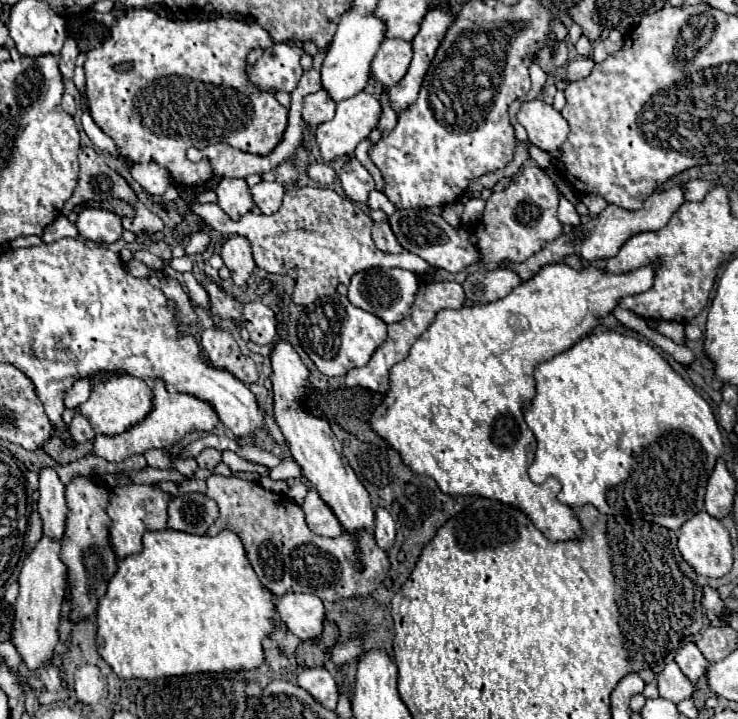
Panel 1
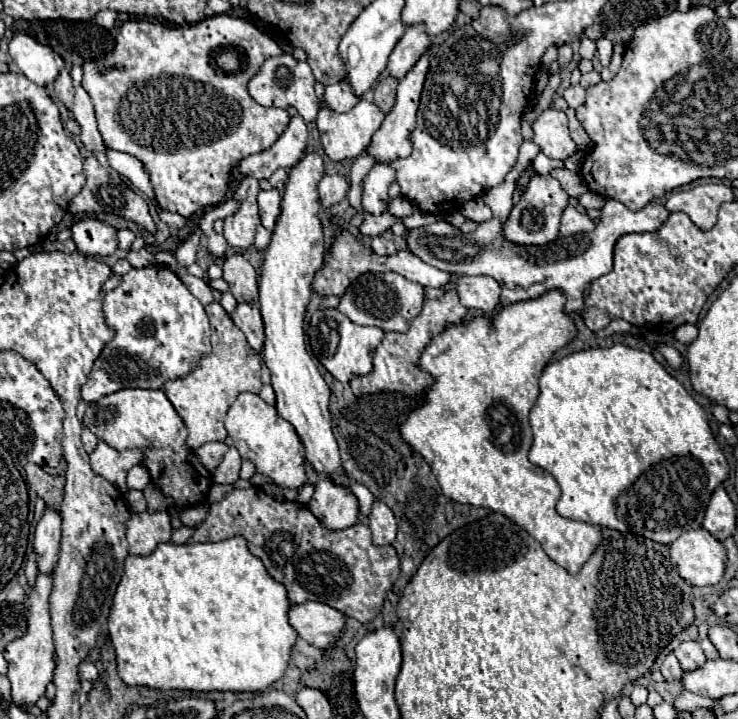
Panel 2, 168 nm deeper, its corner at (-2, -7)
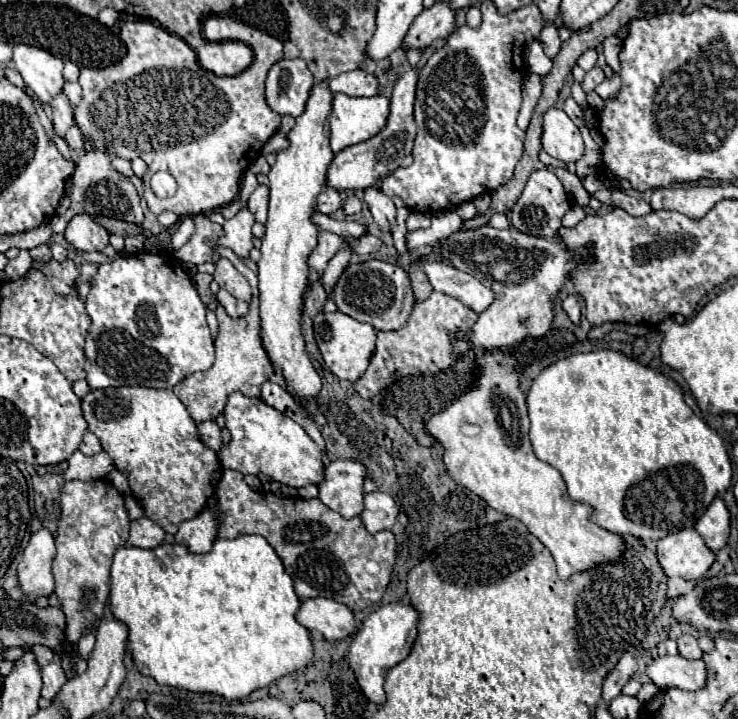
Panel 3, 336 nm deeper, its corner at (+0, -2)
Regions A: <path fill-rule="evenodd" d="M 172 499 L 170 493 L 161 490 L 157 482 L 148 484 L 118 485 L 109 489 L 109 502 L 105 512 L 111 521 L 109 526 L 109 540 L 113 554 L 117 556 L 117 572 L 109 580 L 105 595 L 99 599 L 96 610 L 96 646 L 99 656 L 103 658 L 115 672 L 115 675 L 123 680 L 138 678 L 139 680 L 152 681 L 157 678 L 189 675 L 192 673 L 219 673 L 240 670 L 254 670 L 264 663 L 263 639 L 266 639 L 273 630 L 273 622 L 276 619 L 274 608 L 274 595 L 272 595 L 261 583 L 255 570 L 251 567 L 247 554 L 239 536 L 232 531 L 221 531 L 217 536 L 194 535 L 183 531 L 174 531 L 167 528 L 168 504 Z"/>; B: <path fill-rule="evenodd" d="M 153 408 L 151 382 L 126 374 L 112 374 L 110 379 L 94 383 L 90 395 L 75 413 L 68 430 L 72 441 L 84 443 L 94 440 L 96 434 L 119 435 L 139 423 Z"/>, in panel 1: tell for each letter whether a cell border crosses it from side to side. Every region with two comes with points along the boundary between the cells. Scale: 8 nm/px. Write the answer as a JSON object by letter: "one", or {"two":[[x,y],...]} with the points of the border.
{"A":{"two":[[166,528],[147,530],[141,537],[141,549],[118,560]]},"B":{"two":[[78,412],[86,419],[95,434]]}}

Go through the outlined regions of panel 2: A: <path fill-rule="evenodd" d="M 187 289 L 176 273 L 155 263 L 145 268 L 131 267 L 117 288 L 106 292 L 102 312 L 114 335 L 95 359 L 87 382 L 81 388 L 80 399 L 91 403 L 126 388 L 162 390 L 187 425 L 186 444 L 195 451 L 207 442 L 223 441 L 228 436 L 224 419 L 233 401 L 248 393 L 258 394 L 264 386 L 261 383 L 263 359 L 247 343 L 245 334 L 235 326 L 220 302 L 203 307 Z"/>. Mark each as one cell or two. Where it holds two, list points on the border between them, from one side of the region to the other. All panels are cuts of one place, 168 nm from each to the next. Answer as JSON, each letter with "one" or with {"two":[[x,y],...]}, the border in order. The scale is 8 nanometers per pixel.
{"A":{"two":[[205,307],[209,320],[211,351],[204,355],[188,374],[169,379],[162,389]]}}

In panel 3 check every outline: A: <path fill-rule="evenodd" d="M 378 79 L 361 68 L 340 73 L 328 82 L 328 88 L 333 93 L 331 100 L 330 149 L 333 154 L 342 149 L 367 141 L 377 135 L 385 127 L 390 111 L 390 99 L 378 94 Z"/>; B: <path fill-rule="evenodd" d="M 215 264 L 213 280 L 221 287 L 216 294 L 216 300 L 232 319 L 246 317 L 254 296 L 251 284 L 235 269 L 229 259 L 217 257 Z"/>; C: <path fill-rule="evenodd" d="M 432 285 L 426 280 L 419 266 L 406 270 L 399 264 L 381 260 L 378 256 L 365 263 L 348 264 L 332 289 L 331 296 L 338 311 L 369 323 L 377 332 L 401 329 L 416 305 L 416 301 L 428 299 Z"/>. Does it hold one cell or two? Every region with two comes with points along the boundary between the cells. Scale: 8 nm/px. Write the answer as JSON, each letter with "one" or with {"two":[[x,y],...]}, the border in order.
{"A":{"two":[[333,93],[342,92],[349,96],[377,94]]},"B":{"two":[[221,288],[228,290],[248,304]]},"C":{"two":[[408,270],[408,277],[416,300]]}}

